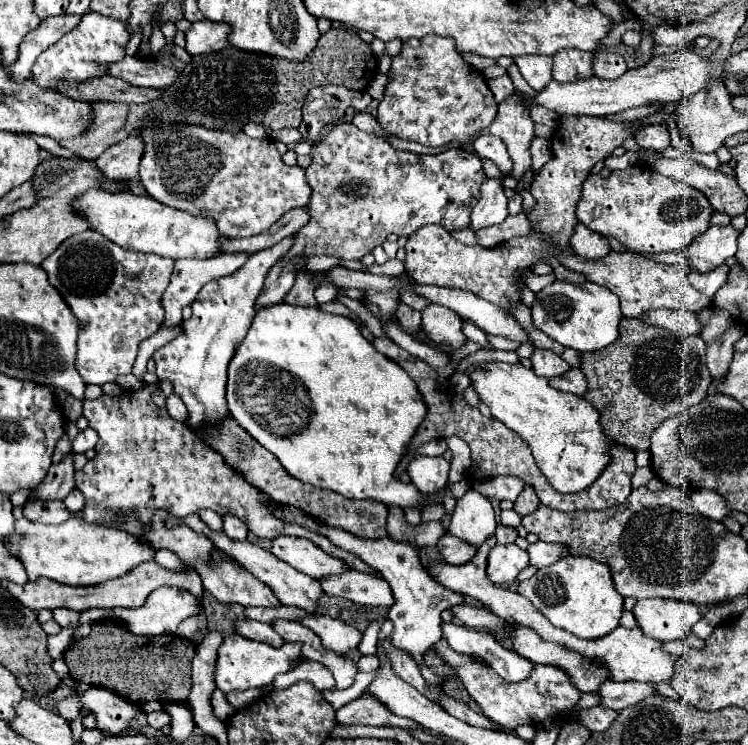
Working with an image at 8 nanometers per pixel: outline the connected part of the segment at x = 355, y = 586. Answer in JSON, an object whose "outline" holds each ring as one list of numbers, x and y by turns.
{"outline":[[351,571,351,573,343,573,341,577,321,577,319,585,327,595,345,597,361,605,371,605,371,607,393,605,391,587,383,577,377,575]]}

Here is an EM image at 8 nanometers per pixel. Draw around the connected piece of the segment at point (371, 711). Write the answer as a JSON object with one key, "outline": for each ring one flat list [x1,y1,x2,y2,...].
{"outline":[[359,697,341,709,335,711,337,723,341,725,393,725,393,727,405,727,405,729,415,729,417,723,411,719,403,719,397,715,391,715,379,701,373,697]]}

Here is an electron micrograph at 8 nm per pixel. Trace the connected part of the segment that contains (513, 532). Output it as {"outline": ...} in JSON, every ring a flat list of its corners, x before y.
{"outline":[[497,525,497,531,495,531,495,537,497,537,497,543,501,545,509,545,517,539,517,529,513,527,505,527,505,525]]}

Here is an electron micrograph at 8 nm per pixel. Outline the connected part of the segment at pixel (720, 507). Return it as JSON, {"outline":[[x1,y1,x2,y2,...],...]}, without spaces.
{"outline":[[709,489,691,491,691,501,699,513,703,513,705,517,713,521,723,521,731,513,731,509,727,507,727,501,719,493,709,491]]}

